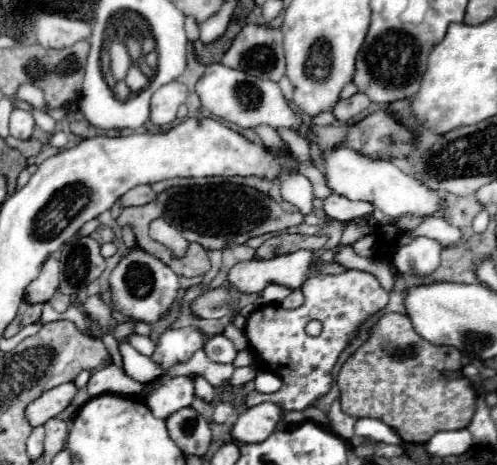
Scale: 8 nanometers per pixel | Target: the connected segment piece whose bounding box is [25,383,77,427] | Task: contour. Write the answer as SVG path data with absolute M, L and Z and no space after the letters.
M65 383L65 385L59 385L59 387L45 391L39 399L35 399L33 403L27 405L25 419L33 427L47 423L49 419L57 417L71 403L75 393L77 393L77 387L73 383Z

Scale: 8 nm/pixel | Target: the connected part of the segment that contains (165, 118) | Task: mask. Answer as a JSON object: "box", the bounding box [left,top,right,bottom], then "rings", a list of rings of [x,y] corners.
{"box":[151,81,187,127],"rings":[[[171,81],[157,89],[151,97],[151,121],[157,127],[169,125],[175,115],[179,105],[187,99],[187,87],[179,81]]]}

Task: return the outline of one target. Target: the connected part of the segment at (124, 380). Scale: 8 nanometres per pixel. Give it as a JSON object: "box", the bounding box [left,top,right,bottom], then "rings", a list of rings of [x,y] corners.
{"box":[87,365,153,397],"rings":[[[105,365],[101,369],[97,369],[89,383],[87,383],[87,391],[91,397],[103,395],[103,393],[117,393],[117,395],[129,395],[129,397],[145,397],[149,391],[153,389],[153,385],[143,385],[137,383],[133,379],[129,379],[125,375],[123,369],[119,369],[117,365]]]}

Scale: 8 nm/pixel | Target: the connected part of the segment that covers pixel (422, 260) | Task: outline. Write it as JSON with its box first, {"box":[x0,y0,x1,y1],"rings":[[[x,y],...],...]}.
{"box":[391,237,441,277],"rings":[[[417,237],[415,241],[399,247],[393,253],[391,265],[397,273],[409,273],[413,277],[425,277],[439,267],[441,245],[427,237]]]}

